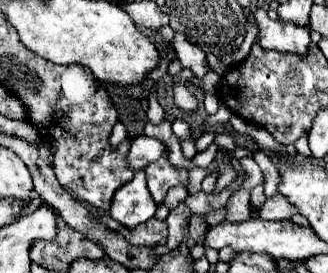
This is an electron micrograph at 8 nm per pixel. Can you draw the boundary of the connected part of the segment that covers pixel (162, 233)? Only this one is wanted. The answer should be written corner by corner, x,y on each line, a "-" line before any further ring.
150,219
144,225
138,225
136,229
128,229
124,231
124,237
132,243
132,245
158,245
162,239
168,237
168,227
166,221
156,221

